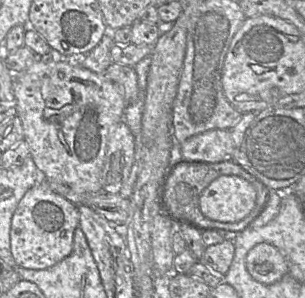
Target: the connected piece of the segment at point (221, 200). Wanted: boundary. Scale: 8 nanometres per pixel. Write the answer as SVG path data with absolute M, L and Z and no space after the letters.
M219 175L201 193L199 209L208 219L234 223L245 218L254 208L257 193L245 179Z

